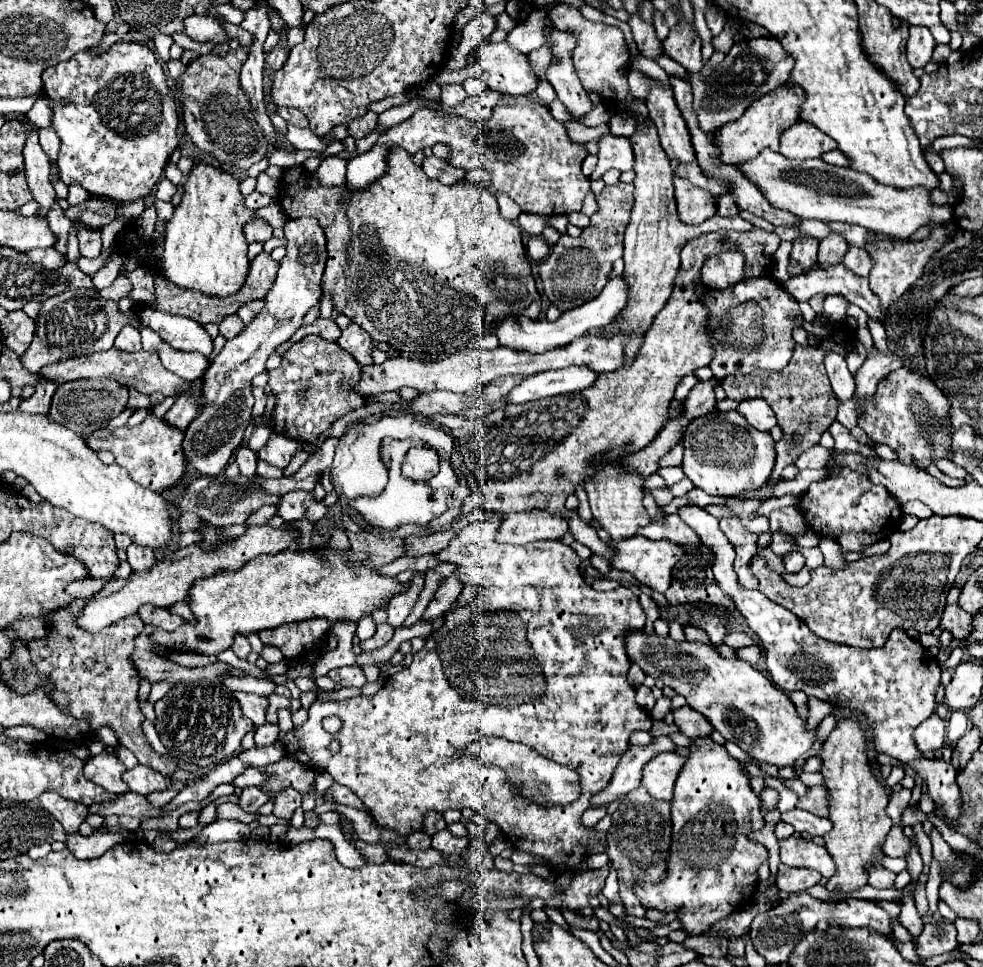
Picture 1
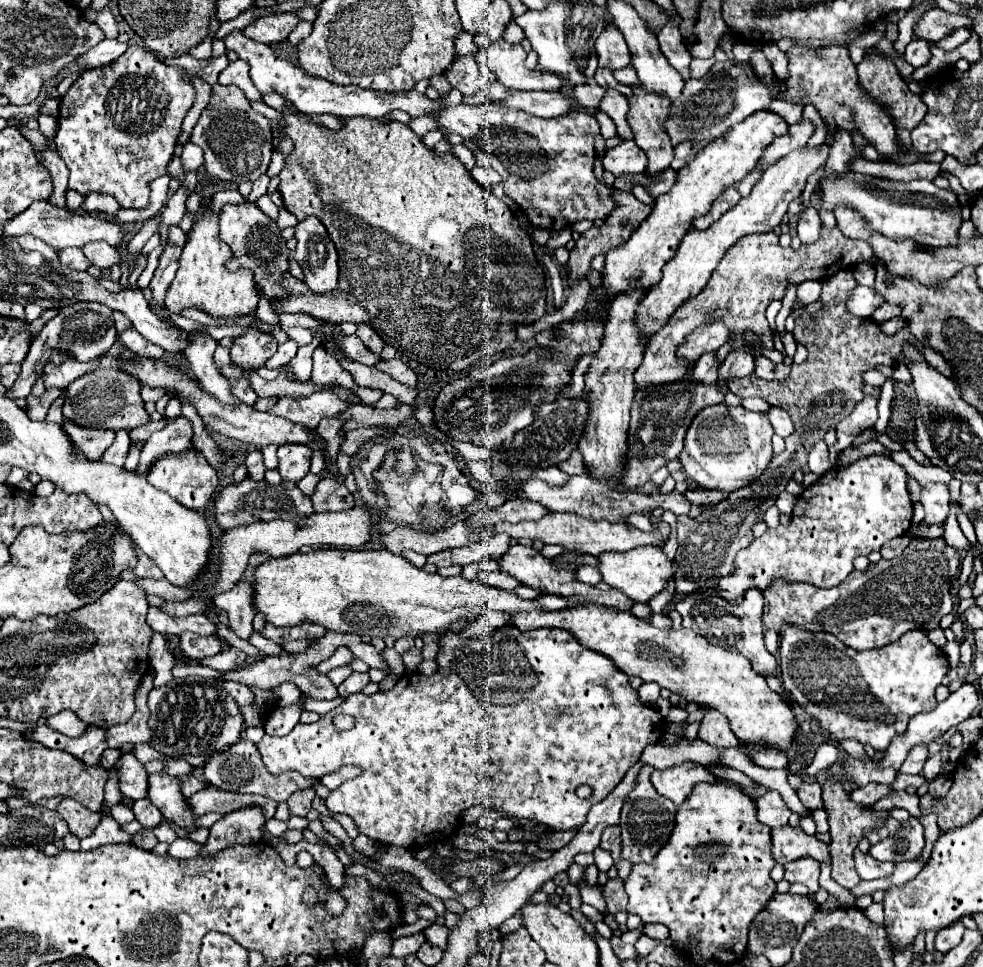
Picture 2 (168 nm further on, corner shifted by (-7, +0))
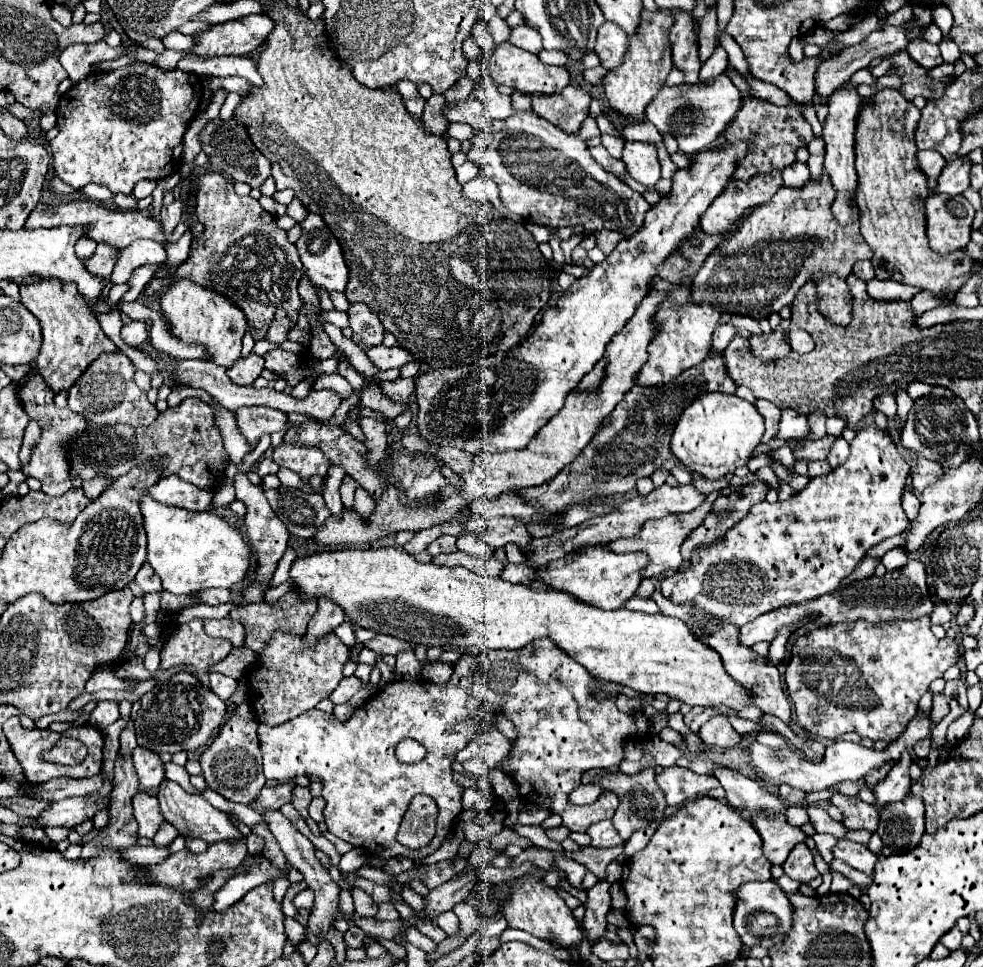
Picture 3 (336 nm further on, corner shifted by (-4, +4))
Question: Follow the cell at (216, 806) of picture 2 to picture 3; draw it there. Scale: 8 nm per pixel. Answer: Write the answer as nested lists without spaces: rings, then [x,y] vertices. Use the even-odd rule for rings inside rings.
[[[285,782],[285,784],[277,784],[277,786],[265,786],[259,794],[259,800],[251,806],[257,812],[265,812],[265,810],[277,810],[283,804],[291,802],[291,792],[293,792],[293,784]]]

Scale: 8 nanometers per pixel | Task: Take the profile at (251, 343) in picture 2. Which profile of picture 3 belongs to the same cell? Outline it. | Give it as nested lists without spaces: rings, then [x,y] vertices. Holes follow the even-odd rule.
[[[249,354],[247,358],[239,358],[233,368],[227,370],[227,376],[239,386],[251,386],[263,372],[263,358],[257,354]]]

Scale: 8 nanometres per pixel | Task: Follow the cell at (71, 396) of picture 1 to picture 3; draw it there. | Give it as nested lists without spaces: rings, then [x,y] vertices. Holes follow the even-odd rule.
[[[105,352],[101,354],[73,384],[69,390],[69,408],[81,416],[85,416],[95,426],[113,426],[113,424],[129,424],[129,426],[149,426],[159,410],[155,404],[147,400],[147,392],[143,392],[135,380],[135,366],[123,352]]]

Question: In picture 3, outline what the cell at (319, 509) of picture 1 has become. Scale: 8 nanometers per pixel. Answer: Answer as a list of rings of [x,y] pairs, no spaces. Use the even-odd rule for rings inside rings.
[[[347,476],[347,478],[343,480],[343,484],[341,484],[341,490],[339,490],[339,494],[341,494],[341,500],[343,500],[345,508],[353,506],[353,496],[355,496],[355,490],[357,490],[357,482],[355,482],[351,476]]]

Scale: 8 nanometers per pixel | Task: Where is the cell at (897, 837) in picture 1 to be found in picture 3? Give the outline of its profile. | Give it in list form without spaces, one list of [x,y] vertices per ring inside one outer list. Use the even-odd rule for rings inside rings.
[[[833,794],[829,798],[829,802],[843,812],[843,824],[849,830],[857,830],[857,828],[865,828],[869,832],[877,830],[879,812],[875,806],[863,802],[857,796],[851,798],[851,796],[843,796],[843,794]]]

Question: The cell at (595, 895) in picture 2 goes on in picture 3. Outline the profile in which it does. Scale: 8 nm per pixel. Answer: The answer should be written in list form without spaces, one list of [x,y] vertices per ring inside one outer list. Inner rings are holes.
[[[557,858],[557,864],[559,864],[559,868],[563,868],[569,874],[569,884],[575,888],[581,888],[581,880],[583,880],[587,868],[581,866],[579,862],[567,860],[567,858]]]

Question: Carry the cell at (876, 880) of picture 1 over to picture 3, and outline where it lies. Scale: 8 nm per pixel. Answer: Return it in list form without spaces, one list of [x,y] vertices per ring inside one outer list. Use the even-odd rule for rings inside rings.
[[[839,840],[833,848],[831,848],[835,858],[841,858],[843,862],[847,862],[849,866],[865,872],[865,874],[873,874],[873,866],[877,862],[877,856],[865,846],[865,844],[857,844],[851,840]]]

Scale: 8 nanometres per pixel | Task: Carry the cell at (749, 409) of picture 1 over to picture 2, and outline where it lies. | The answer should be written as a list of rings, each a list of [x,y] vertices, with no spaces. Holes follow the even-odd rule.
[[[772,406],[772,408],[766,412],[766,416],[768,416],[768,420],[770,420],[770,424],[772,424],[772,428],[774,428],[774,432],[776,432],[778,436],[786,438],[786,436],[790,436],[790,434],[794,432],[794,424],[792,424],[792,420],[790,420],[790,414],[784,412],[782,408]]]

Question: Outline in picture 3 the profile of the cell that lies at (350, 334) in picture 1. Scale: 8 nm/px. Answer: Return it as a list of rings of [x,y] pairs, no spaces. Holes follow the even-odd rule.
[[[351,302],[347,314],[349,314],[351,330],[353,330],[353,338],[351,340],[357,346],[361,346],[361,350],[379,346],[383,342],[383,332],[385,332],[383,324],[381,324],[377,314],[369,306]]]

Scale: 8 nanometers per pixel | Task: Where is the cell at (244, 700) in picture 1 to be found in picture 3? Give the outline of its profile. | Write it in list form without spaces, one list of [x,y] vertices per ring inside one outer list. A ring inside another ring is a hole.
[[[213,672],[213,674],[209,674],[209,678],[211,678],[211,690],[217,696],[221,696],[221,700],[227,700],[235,692],[235,688],[237,688],[237,682],[233,678],[225,676],[225,674]]]

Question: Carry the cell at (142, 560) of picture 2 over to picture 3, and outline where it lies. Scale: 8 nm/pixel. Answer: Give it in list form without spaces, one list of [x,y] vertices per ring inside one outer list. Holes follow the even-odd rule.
[[[145,562],[143,568],[139,570],[135,584],[143,590],[143,592],[161,592],[161,578],[153,572],[153,568]]]

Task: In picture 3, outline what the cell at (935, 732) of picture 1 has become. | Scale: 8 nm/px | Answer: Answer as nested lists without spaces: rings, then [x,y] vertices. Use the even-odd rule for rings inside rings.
[[[903,752],[901,762],[893,766],[893,770],[887,774],[887,778],[883,778],[881,782],[877,782],[873,786],[877,808],[883,808],[887,802],[903,800],[909,794],[909,786],[911,786],[909,764],[911,764],[911,754]]]

